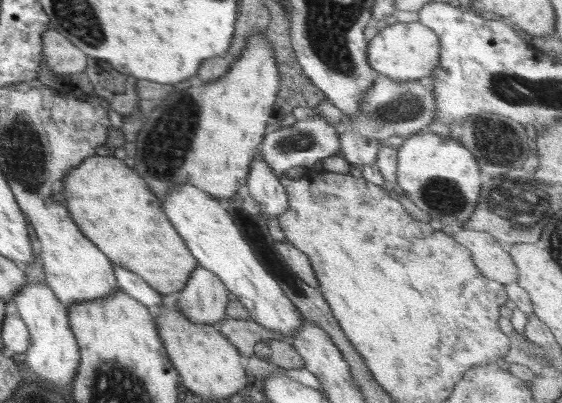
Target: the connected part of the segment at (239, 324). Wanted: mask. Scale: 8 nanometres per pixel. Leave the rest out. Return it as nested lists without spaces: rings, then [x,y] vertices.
[[[225,317],[215,327],[238,349],[243,358],[254,355],[255,346],[263,340],[287,339],[277,330],[268,330],[252,320]]]

